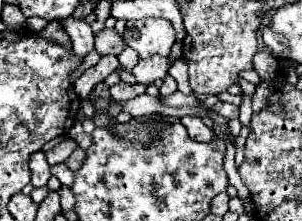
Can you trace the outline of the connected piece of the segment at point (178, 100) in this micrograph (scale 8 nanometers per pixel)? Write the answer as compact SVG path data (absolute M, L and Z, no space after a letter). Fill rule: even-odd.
M173 93L169 99L165 99L163 101L163 97L161 97L161 103L163 105L171 105L171 107L195 107L195 105L201 105L193 95L183 95L183 93Z

